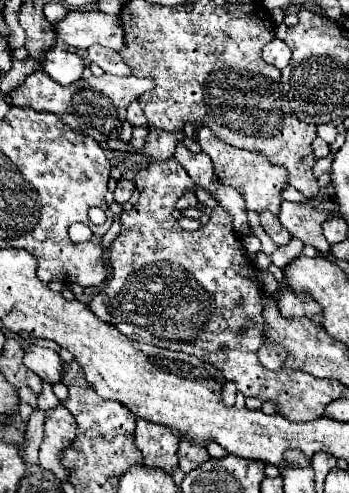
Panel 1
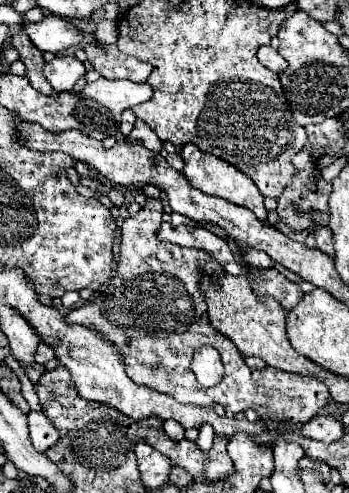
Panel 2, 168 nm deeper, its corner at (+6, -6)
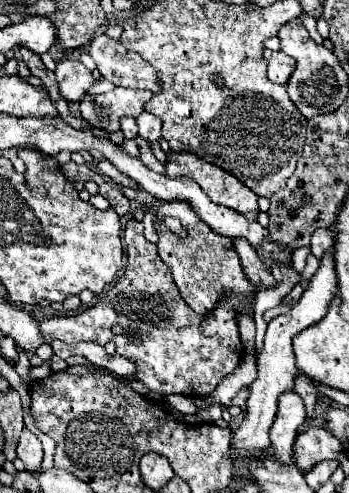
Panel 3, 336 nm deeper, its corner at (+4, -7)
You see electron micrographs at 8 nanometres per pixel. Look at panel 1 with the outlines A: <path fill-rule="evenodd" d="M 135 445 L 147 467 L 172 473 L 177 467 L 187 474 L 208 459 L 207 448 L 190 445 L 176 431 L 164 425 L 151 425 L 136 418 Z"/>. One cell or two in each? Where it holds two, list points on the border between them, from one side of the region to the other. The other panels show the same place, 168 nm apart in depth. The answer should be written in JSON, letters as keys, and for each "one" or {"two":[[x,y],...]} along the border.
{"A":{"two":[[181,437],[178,440],[177,447],[178,466]]}}

